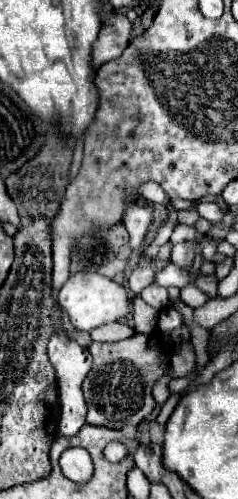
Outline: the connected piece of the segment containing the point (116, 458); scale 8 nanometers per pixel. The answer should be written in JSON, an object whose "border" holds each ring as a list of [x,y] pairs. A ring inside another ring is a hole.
{"border":[[[110,442],[104,449],[104,455],[110,462],[119,462],[126,456],[126,448],[120,442]]]}

